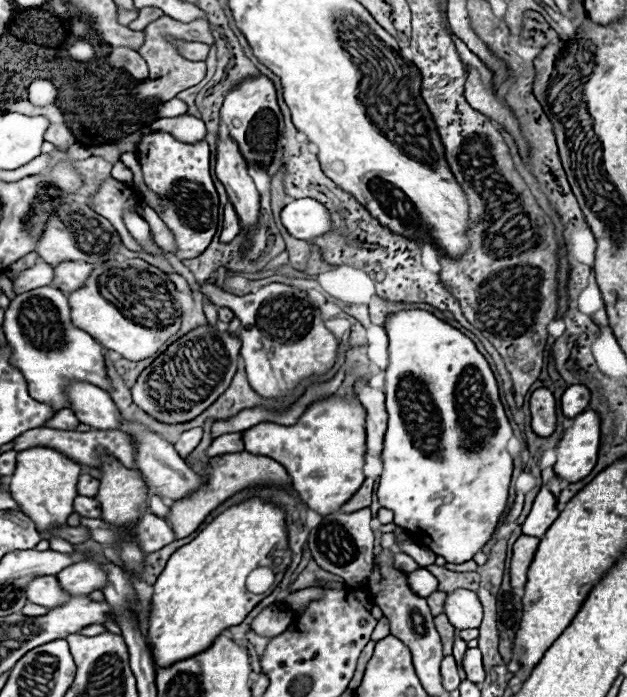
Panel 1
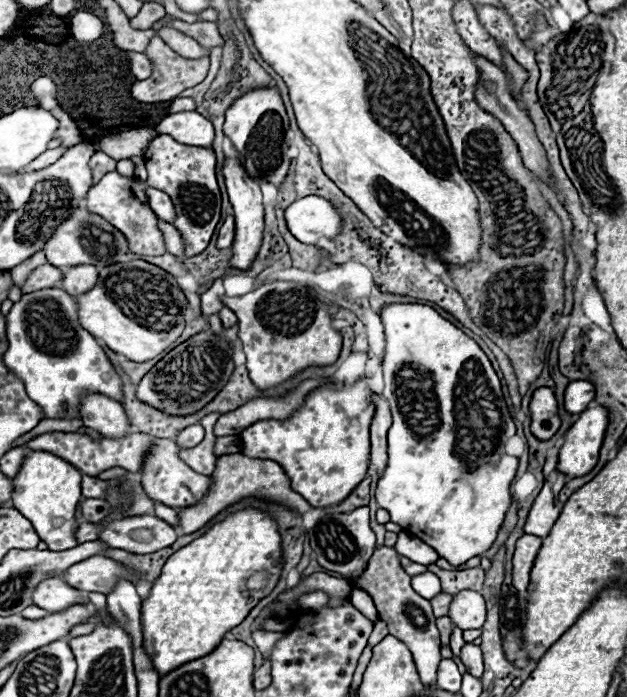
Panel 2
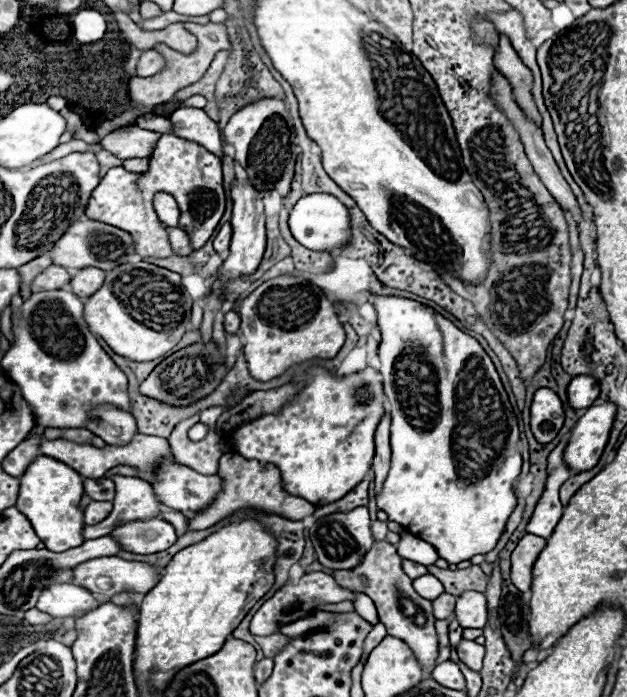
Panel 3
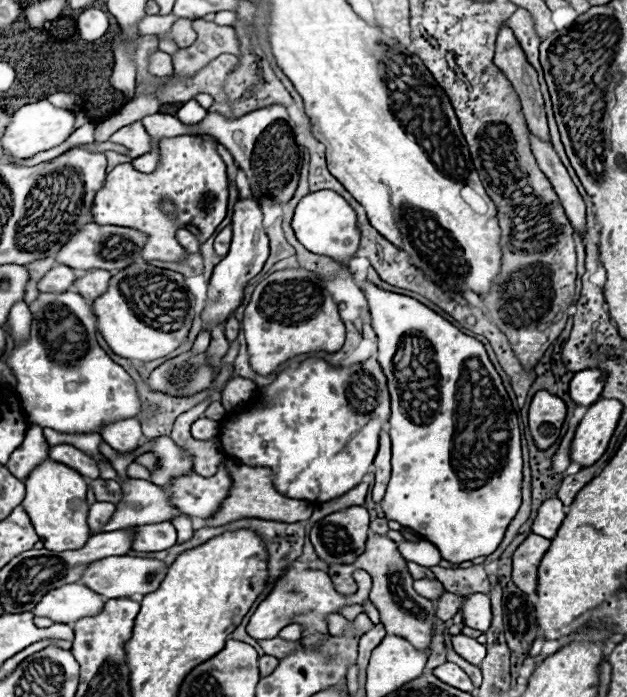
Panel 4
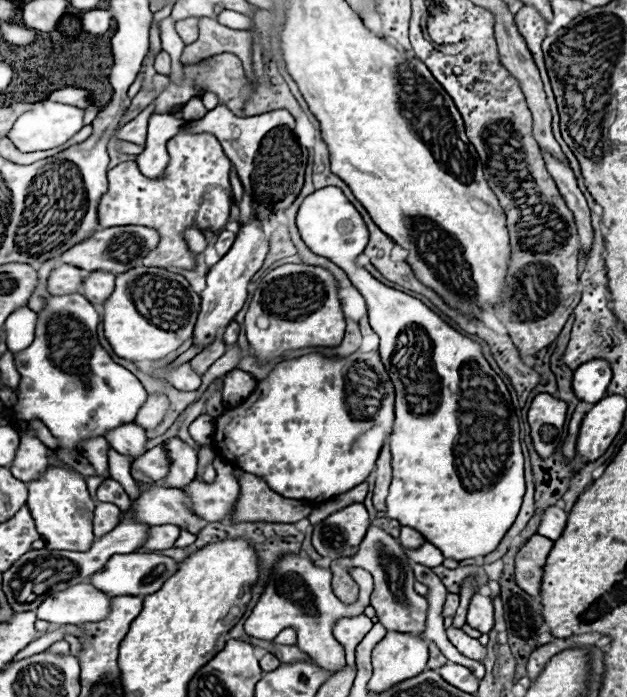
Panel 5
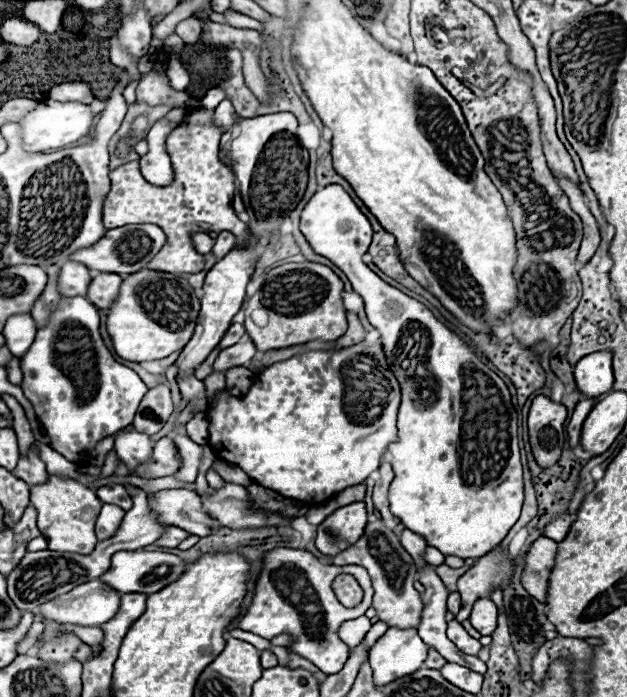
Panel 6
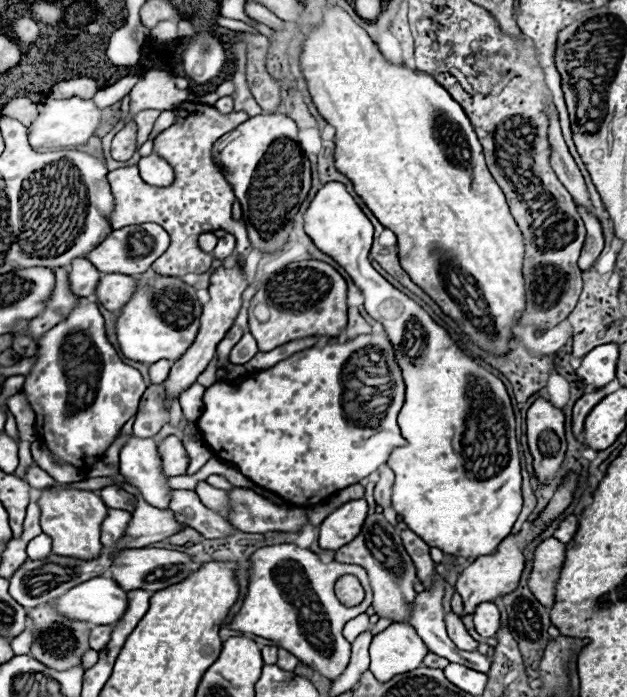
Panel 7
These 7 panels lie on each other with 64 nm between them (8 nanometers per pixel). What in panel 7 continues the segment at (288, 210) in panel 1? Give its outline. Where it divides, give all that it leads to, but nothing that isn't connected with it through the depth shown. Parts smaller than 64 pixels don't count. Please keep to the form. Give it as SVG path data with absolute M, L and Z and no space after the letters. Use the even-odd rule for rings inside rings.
M328 182L324 184L314 200L310 202L306 214L304 214L304 230L306 234L312 238L312 242L316 244L316 248L324 254L328 254L332 260L336 260L352 278L352 282L360 288L360 292L364 294L364 308L368 312L368 316L376 322L380 322L384 326L384 332L388 334L388 340L392 344L392 348L396 350L396 362L400 366L400 372L402 372L402 380L406 384L406 402L398 414L398 426L402 430L402 436L406 440L406 446L398 446L390 452L388 456L388 466L394 470L396 474L396 482L394 482L394 488L392 488L392 508L396 510L398 516L402 516L402 522L408 524L408 528L412 532L416 532L428 546L434 546L434 548L440 548L444 554L454 554L454 556L464 556L464 558L478 558L478 556L486 556L486 554L492 554L496 552L498 544L510 534L514 522L518 520L518 514L522 510L522 476L520 476L520 456L518 456L518 442L516 442L516 422L514 422L514 410L512 410L512 404L510 404L510 396L506 392L506 386L502 384L500 378L496 378L492 372L488 372L486 368L482 368L480 364L476 364L468 354L464 354L464 350L458 348L458 344L450 338L448 330L442 328L440 324L436 324L432 320L432 316L420 306L416 304L412 298L408 298L406 294L402 294L400 290L396 290L392 284L388 284L370 264L368 260L368 252L370 252L370 246L372 246L372 234L374 234L374 226L370 224L370 220L364 216L364 212L360 210L360 206L354 202L354 198L348 194L346 186L344 184L338 184L338 182Z

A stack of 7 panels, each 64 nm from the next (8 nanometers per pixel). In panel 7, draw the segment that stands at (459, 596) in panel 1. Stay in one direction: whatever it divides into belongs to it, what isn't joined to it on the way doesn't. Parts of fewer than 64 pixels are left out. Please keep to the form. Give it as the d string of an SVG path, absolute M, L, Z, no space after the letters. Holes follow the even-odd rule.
M482 602L472 616L474 616L474 628L482 638L494 636L494 632L500 628L500 612L494 602Z

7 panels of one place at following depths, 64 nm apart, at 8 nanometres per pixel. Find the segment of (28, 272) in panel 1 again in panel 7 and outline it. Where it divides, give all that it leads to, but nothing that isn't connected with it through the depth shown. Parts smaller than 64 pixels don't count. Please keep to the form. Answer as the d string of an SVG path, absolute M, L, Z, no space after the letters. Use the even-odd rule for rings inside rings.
M76 258L66 266L66 270L68 270L70 292L74 296L92 296L94 294L94 288L100 280L100 272L88 260Z

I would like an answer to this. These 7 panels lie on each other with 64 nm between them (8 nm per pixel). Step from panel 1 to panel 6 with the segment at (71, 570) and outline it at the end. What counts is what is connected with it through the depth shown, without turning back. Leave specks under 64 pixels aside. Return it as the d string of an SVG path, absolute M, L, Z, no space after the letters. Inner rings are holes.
M146 550L116 552L112 556L112 564L110 564L108 572L104 572L98 580L108 584L112 590L116 590L120 594L130 594L130 592L154 594L160 588L164 588L168 582L182 576L186 568L188 568L188 564L184 560L180 560L178 556L168 554L168 552L146 552Z

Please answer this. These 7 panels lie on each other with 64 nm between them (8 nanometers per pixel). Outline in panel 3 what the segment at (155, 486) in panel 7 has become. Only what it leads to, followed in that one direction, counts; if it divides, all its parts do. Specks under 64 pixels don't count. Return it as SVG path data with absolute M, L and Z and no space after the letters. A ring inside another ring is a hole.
M102 404L92 408L92 420L88 422L88 430L100 436L106 444L128 444L132 436L138 432L136 420L130 412L124 412L112 404Z

